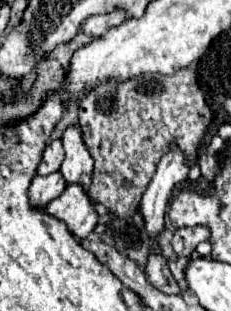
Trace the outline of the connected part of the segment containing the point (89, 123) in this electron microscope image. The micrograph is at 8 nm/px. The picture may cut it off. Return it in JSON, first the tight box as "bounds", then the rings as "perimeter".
{"bounds":[78,68,212,218],"perimeter":[[[180,68],[170,76],[140,74],[128,80],[110,78],[108,82],[94,86],[82,98],[78,116],[84,144],[94,158],[94,176],[88,188],[88,196],[110,208],[112,214],[128,218],[136,212],[136,206],[146,190],[146,184],[150,182],[150,176],[154,176],[154,168],[162,152],[166,152],[166,144],[170,144],[170,140],[178,140],[178,144],[182,144],[182,148],[186,148],[186,152],[192,154],[190,164],[194,162],[196,148],[202,142],[202,136],[212,120],[212,110],[208,108],[204,94],[198,88],[196,72],[192,68]]]}

